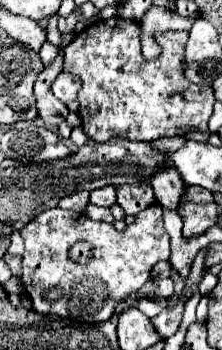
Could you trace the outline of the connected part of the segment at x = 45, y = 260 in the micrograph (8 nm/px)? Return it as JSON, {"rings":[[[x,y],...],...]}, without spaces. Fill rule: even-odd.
{"rings":[[[158,205],[140,211],[124,231],[116,231],[110,223],[92,221],[82,213],[56,207],[24,225],[20,235],[26,245],[22,261],[24,289],[34,303],[34,311],[76,317],[86,323],[110,319],[118,301],[136,293],[150,279],[152,265],[170,257],[170,239],[162,227],[162,209]],[[80,237],[86,237],[94,245],[94,257],[86,267],[68,259],[70,245]]]}

